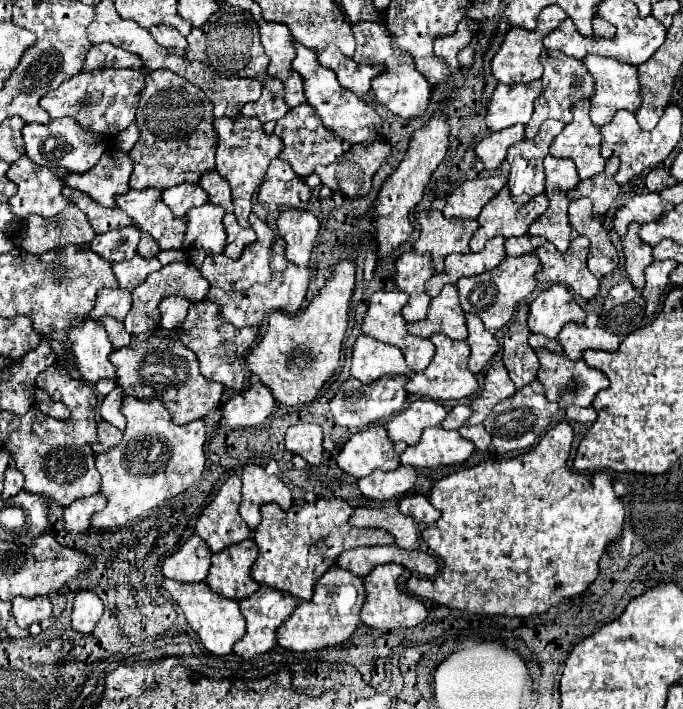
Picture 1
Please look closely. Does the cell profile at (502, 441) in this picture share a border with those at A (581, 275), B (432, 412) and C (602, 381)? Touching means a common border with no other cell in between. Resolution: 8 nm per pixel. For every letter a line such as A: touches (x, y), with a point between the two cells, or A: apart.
A: apart
B: apart
C: touches (546, 396)

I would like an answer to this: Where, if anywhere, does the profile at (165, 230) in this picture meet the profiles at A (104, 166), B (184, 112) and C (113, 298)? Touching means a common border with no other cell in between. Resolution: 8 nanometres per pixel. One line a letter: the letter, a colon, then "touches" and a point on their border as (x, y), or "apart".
A: touches (119, 195)
B: touches (146, 188)
C: apart

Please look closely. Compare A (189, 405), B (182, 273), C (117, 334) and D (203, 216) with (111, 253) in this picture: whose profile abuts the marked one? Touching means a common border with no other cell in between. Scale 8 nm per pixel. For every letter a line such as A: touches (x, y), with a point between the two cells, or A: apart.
A: apart
B: apart
C: apart
D: apart

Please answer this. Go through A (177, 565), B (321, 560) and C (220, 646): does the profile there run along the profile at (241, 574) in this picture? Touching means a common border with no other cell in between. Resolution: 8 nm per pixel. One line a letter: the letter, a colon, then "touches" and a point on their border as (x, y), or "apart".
A: touches (209, 567)
B: touches (255, 561)
C: touches (218, 593)

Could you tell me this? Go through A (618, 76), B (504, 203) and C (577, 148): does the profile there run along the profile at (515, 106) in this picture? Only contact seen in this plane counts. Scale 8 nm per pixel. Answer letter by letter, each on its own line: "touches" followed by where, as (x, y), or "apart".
A: apart
B: apart
C: apart

